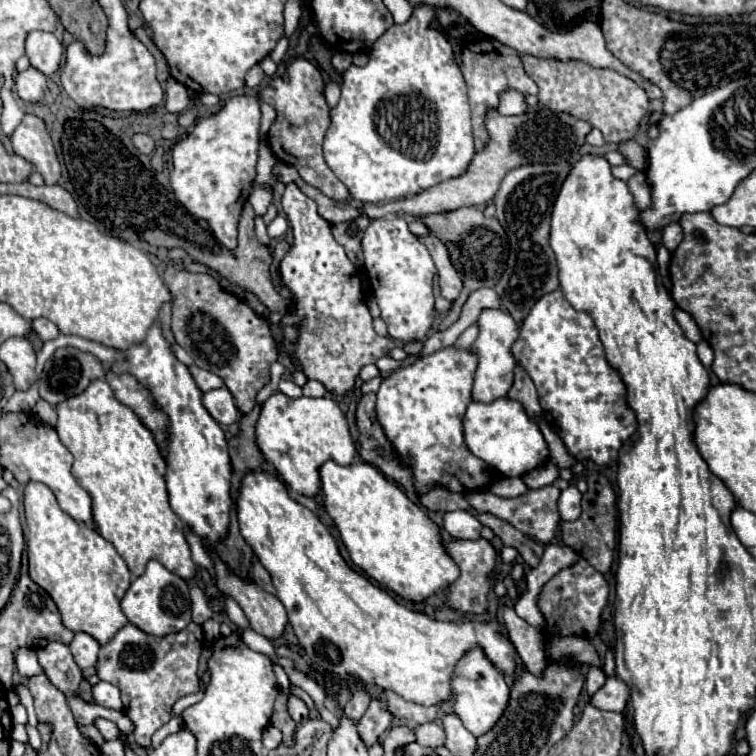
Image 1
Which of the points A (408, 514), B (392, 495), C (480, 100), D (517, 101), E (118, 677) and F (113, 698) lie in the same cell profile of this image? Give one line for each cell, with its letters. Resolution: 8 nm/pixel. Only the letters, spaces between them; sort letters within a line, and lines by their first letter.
A B
C
D
E
F

